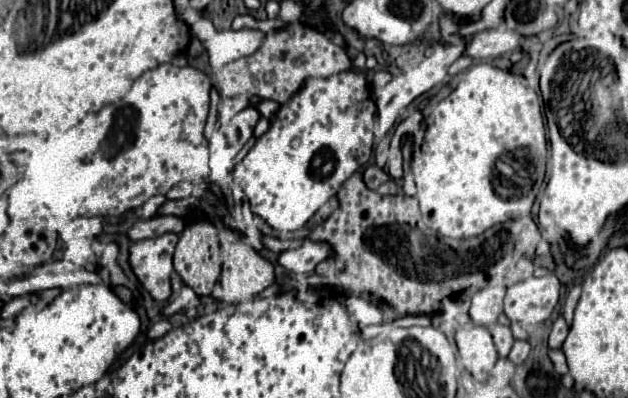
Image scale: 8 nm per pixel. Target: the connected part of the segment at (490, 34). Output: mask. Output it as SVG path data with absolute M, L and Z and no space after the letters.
M505 27L485 29L469 39L469 43L465 45L465 55L469 55L471 59L495 59L519 47L519 41L521 37Z

